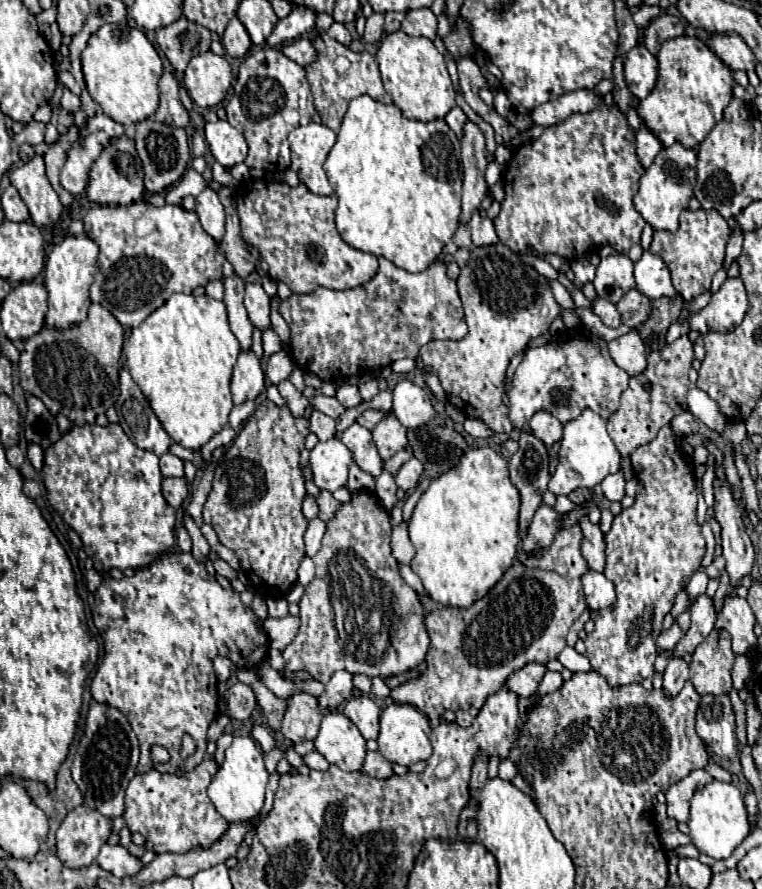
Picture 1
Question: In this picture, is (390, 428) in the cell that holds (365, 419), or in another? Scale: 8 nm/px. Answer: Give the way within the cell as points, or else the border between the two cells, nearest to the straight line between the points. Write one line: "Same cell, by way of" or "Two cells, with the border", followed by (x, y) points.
Two cells, with the border (371, 429), (374, 428), (376, 424), (379, 424), (387, 415), (392, 414)

